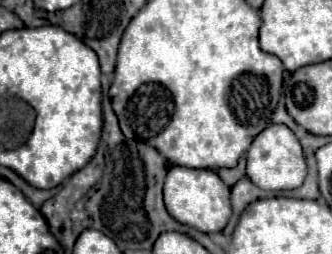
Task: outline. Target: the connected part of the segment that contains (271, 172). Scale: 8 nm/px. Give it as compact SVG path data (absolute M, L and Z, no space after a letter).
M285 124L267 126L247 150L247 178L263 190L291 190L303 184L307 176L307 162L301 144L291 128Z

